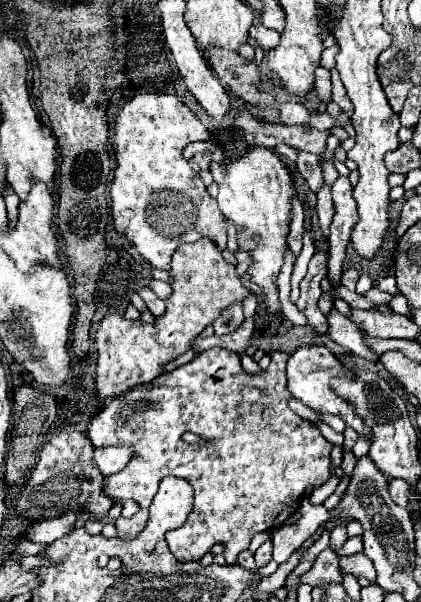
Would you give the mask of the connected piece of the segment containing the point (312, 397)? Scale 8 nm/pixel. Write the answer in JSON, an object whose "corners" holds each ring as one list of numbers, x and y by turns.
{"corners":[[306,345,306,347,296,349,288,359,288,389,304,405,308,405,308,407,312,407,320,413,336,415,342,421,346,421,346,425,352,427,358,435,362,435,366,439,372,439,372,433,368,431,368,427,364,427,364,421,360,419,360,415,356,415,352,403,340,399,340,395,336,395,336,391,332,391,332,387,330,387,330,379,334,379,342,371,344,371,344,367,340,367,340,361,336,359,336,355,330,349,316,347,316,345,310,345,310,347]]}

